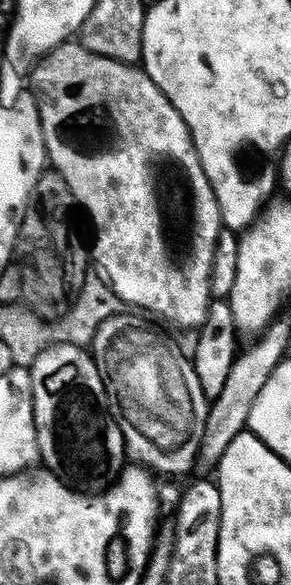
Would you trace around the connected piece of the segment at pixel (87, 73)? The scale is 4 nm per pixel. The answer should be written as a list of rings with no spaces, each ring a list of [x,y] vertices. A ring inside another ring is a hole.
[[[67,41],[54,48],[43,59],[35,64],[30,71],[32,79],[31,94],[36,96],[36,104],[40,110],[40,120],[44,130],[44,144],[48,150],[51,166],[56,166],[59,178],[70,190],[73,200],[88,210],[92,223],[96,226],[96,244],[92,247],[92,255],[96,258],[96,267],[104,282],[109,283],[114,293],[120,298],[121,304],[139,309],[141,312],[153,311],[161,315],[168,323],[177,323],[183,329],[200,329],[210,316],[208,303],[213,302],[212,297],[212,270],[214,269],[214,253],[218,245],[218,237],[222,230],[220,206],[214,197],[214,189],[202,169],[202,161],[196,152],[190,129],[186,121],[170,105],[170,101],[154,85],[154,81],[139,66],[114,61],[110,57],[102,57],[98,53],[90,53],[80,41]]]

